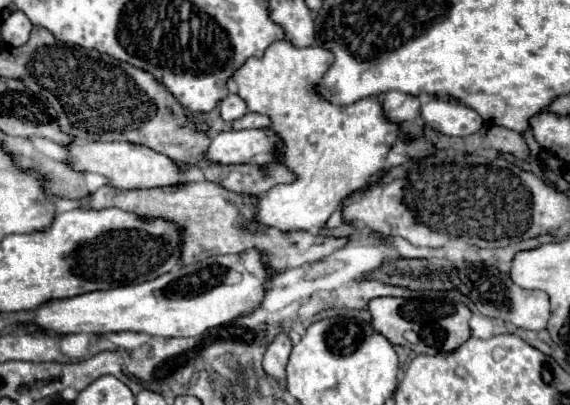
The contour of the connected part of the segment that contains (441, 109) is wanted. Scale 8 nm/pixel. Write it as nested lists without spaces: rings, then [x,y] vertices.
[[[432,98],[420,108],[424,126],[448,136],[470,136],[484,126],[482,116],[464,104]]]

